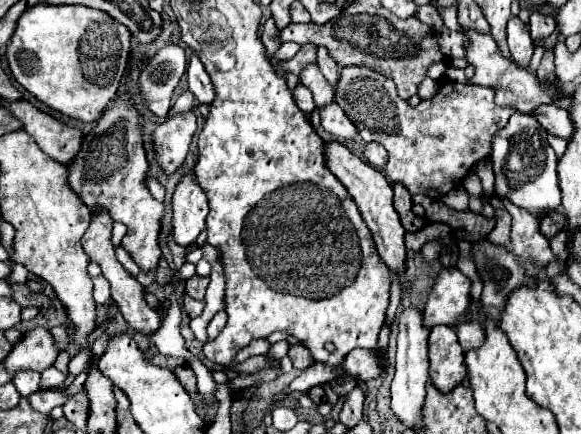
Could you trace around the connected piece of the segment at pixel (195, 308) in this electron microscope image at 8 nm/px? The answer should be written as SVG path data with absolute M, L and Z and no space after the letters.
M185 294L183 296L183 308L189 314L189 318L195 318L195 316L199 316L203 312L203 300L193 300L193 298L189 298Z

